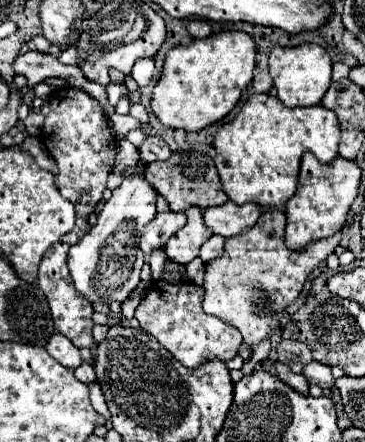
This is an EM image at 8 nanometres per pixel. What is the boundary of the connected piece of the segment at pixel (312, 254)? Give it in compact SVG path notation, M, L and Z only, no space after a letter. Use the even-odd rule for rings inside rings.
M283 211L263 213L247 233L225 239L223 257L209 261L205 267L203 311L239 329L243 341L251 347L257 347L279 329L287 315L285 309L299 297L309 273L325 261L341 241L341 231L337 231L337 235L309 243L305 251L293 251L285 245L285 225L287 219Z

